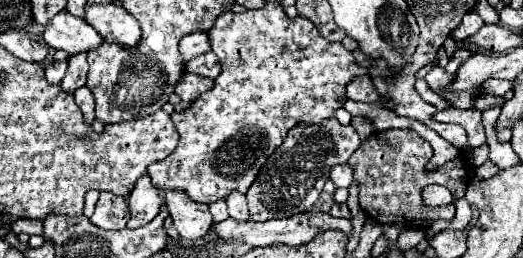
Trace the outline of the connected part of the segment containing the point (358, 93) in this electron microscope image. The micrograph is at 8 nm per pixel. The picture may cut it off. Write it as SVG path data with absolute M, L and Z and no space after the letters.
M362 75L362 77L354 79L354 83L348 83L346 95L354 101L364 101L364 103L376 103L378 101L378 95L374 91L370 75Z

